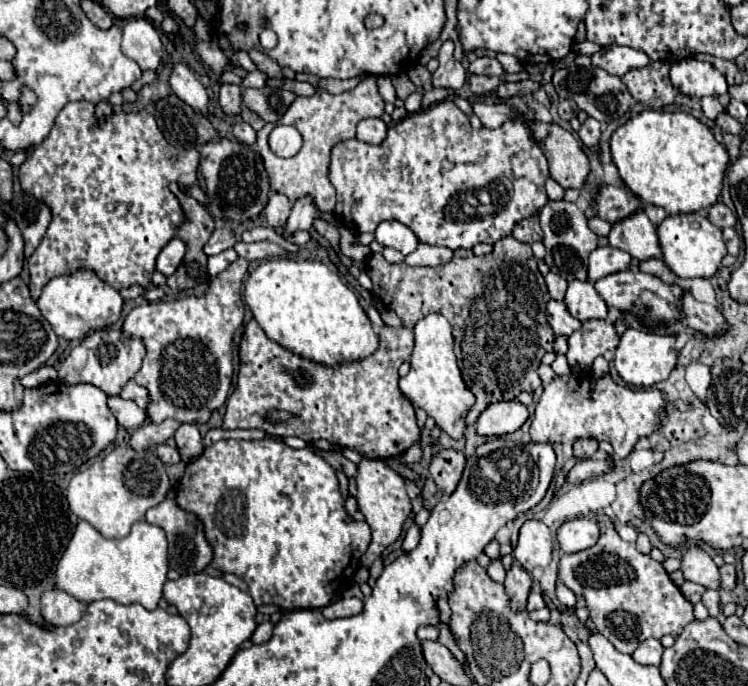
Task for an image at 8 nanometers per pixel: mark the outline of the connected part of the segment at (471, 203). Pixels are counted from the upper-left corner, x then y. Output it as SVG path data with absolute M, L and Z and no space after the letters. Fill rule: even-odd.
M451 100L433 104L429 110L421 110L415 112L411 116L407 116L405 120L391 124L389 126L389 134L387 140L381 146L371 146L359 140L343 140L339 144L333 146L331 150L331 164L329 164L329 180L337 190L337 206L335 206L335 214L339 214L345 222L353 224L357 228L357 232L375 232L377 224L383 220L397 220L401 224L409 224L409 228L413 228L413 232L417 234L417 238L425 244L435 244L435 246L447 246L451 250L455 248L473 248L479 242L487 242L487 244L495 244L497 240L501 240L501 236L509 236L513 226L523 220L525 216L531 216L535 212L539 212L539 208L543 208L549 198L545 194L545 180L549 178L549 168L547 168L547 160L541 152L541 148L537 146L537 142L531 138L531 130L525 122L525 118L517 118L517 120L509 120L505 122L501 128L489 130L489 128L479 128L473 130L469 124L469 116L465 116ZM451 162L453 168L451 170L443 170L443 164Z

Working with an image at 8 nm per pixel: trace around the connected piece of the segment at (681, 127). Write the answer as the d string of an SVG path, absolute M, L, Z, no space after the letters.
M657 110L641 112L639 116L627 120L613 132L611 154L625 186L645 204L661 206L669 214L699 212L713 206L721 194L723 176L729 164L729 154L725 146L721 146L715 140L713 132L705 124L701 124L697 118L685 112L657 112Z

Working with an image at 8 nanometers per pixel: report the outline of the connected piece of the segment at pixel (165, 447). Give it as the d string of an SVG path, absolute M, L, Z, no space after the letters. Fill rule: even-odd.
M161 444L161 446L157 446L155 452L157 452L157 456L159 456L165 464L177 464L177 462L181 460L177 448L175 448L175 446L169 446L169 444Z

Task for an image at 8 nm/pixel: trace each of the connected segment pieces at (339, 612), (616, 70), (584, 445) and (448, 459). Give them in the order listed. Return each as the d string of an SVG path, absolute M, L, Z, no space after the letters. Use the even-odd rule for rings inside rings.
M341 598L335 600L333 604L325 606L321 612L325 618L333 620L333 618L347 618L347 616L355 616L363 610L363 602L359 598Z
M617 44L601 48L591 56L591 60L595 66L605 68L609 74L615 76L623 76L633 68L643 68L645 64L649 64L649 56L645 52L639 52L629 46L617 46Z
M577 438L573 444L573 454L575 458L591 458L597 450L597 440L595 438Z
M449 448L449 450L439 450L433 456L429 472L431 472L431 478L437 484L439 492L453 494L461 480L463 468L465 468L465 454Z

